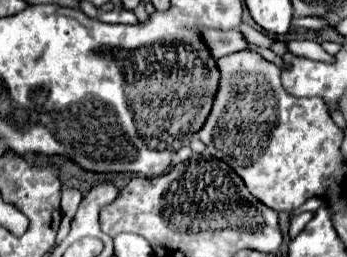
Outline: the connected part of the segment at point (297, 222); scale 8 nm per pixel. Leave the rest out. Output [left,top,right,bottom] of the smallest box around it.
[289,212,314,239]

